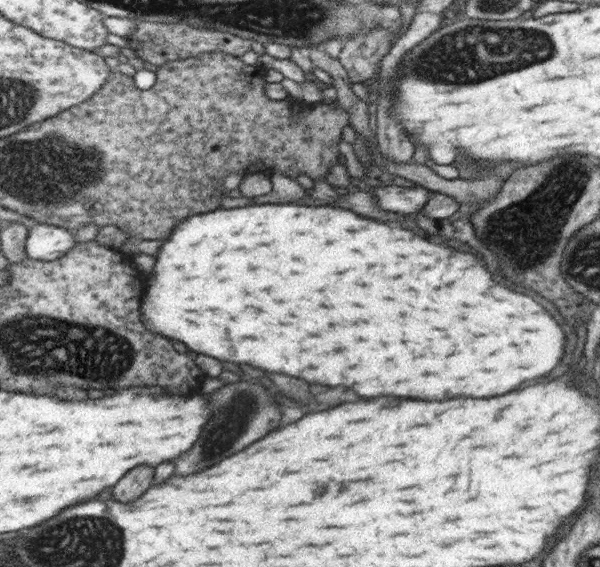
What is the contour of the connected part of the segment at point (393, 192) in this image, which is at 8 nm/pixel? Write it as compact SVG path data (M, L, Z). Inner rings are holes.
M387 183L381 188L372 188L370 193L375 196L375 202L385 212L410 214L425 208L431 197L431 191L423 186L403 188Z

